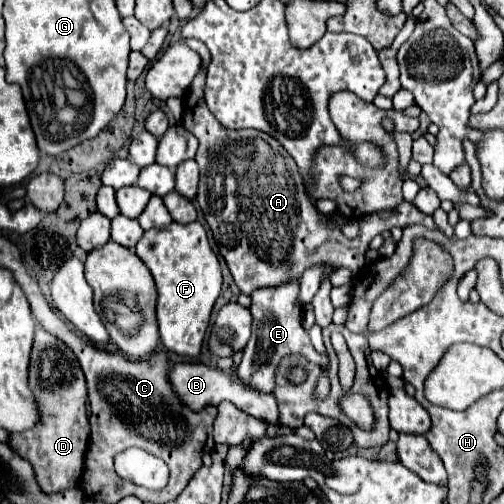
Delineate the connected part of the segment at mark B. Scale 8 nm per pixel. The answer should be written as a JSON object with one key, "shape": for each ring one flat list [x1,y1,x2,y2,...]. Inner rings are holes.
{"shape":[[177,363,173,365,171,373,169,373,169,383,175,391,175,397,185,405,189,407,191,411,201,411,205,409,207,405,219,405,221,401,231,401,235,403,237,409,253,415,255,419,261,419,261,421,267,421,269,425,277,425,281,427,279,423,279,409,277,409,277,401,273,395,263,395,247,385,243,385,235,373,227,375,223,371,219,371,217,367,209,367,209,365,203,365,203,363]]}

